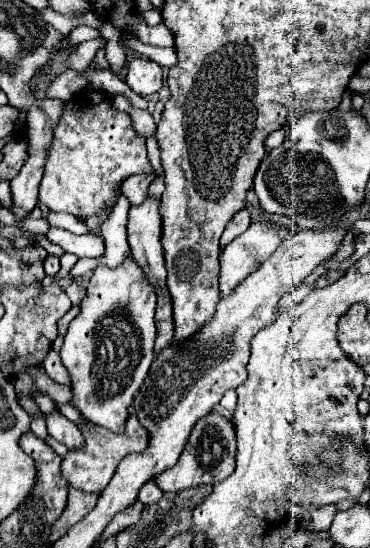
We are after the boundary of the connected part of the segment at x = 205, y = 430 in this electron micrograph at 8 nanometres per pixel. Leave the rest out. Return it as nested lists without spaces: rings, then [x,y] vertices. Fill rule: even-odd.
[[[210,412],[204,418],[200,418],[200,422],[196,422],[178,462],[160,474],[156,478],[156,484],[164,492],[178,492],[178,490],[186,490],[198,484],[216,484],[228,478],[228,474],[232,474],[234,458],[236,458],[234,424],[230,422],[230,418],[224,418],[218,412]]]

